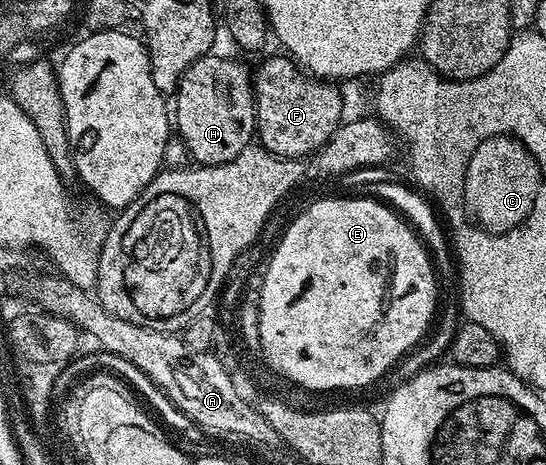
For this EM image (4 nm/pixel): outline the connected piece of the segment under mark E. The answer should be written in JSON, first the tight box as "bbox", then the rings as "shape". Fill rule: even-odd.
{"bbox":[259,197,437,391],"shape":[[[327,197],[324,201],[315,201],[287,230],[271,257],[271,262],[263,269],[264,283],[260,288],[259,333],[262,356],[283,378],[290,374],[296,381],[306,385],[326,386],[330,391],[337,389],[359,389],[362,385],[371,385],[391,364],[398,362],[404,355],[410,354],[424,340],[423,332],[433,325],[431,316],[436,316],[435,289],[437,276],[432,256],[419,239],[411,225],[383,201],[365,197]]]}

